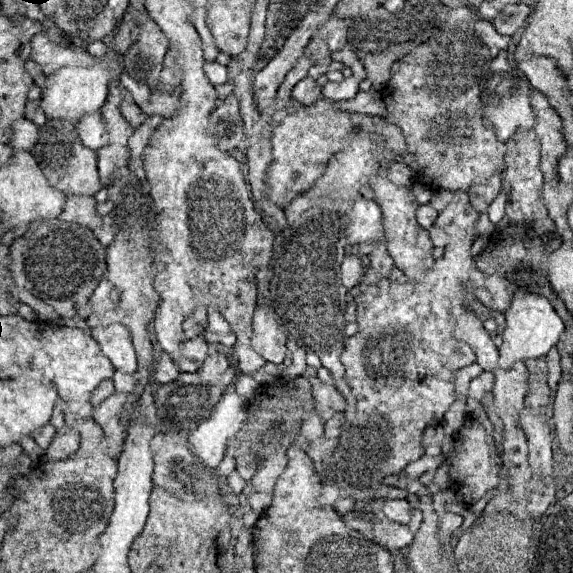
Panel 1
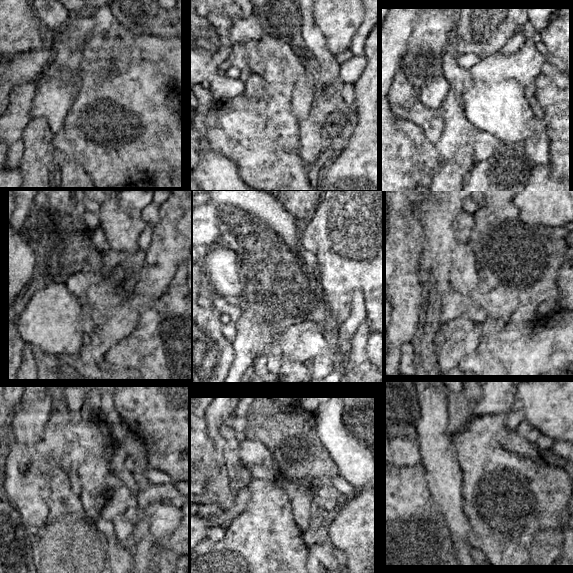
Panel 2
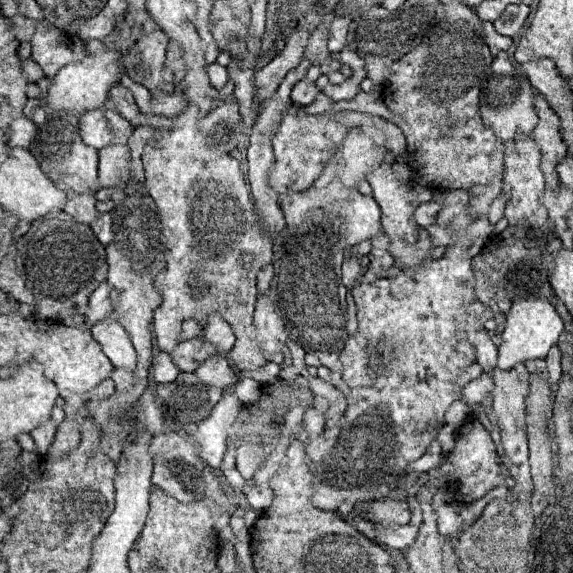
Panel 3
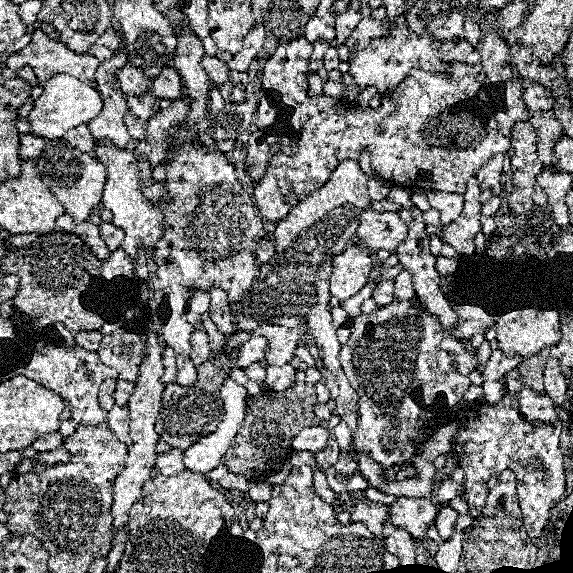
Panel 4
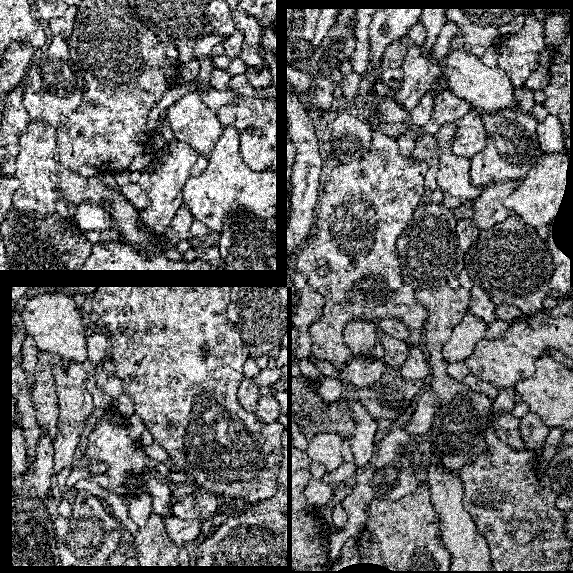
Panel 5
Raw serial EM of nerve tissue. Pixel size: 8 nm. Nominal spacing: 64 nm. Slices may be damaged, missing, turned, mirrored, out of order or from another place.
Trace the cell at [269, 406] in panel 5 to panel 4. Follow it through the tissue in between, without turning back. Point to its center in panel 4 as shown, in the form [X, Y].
[312, 439]

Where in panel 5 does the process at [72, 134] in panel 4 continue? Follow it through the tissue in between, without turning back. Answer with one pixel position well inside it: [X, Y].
[469, 138]

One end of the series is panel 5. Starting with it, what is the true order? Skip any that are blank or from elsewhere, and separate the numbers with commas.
5, 3, 1, 2, 4

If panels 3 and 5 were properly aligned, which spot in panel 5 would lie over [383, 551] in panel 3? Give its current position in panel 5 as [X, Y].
[201, 543]

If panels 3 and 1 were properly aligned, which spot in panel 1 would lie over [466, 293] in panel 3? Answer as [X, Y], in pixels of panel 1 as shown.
[466, 293]

